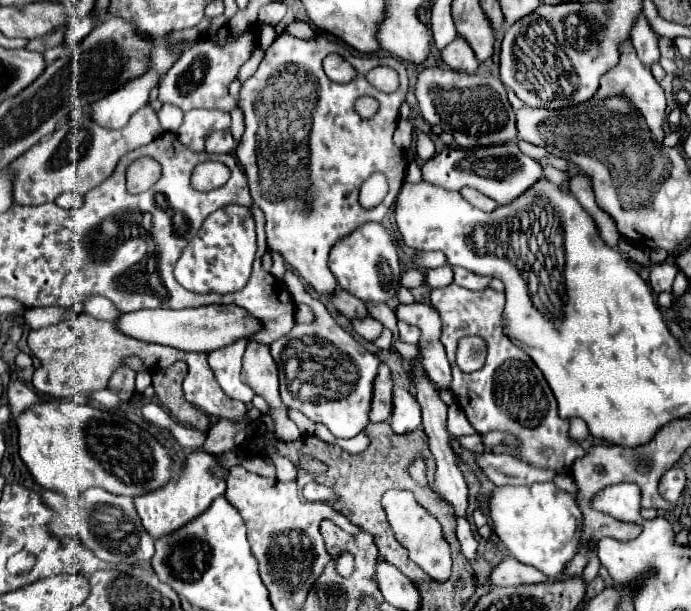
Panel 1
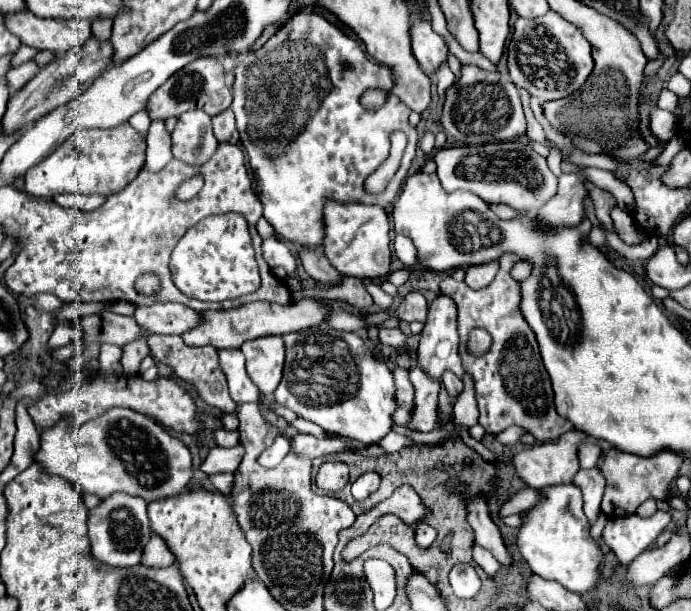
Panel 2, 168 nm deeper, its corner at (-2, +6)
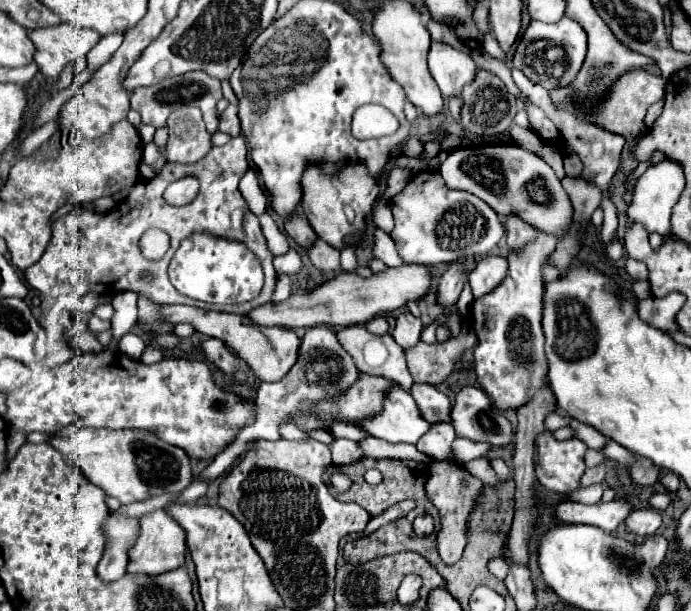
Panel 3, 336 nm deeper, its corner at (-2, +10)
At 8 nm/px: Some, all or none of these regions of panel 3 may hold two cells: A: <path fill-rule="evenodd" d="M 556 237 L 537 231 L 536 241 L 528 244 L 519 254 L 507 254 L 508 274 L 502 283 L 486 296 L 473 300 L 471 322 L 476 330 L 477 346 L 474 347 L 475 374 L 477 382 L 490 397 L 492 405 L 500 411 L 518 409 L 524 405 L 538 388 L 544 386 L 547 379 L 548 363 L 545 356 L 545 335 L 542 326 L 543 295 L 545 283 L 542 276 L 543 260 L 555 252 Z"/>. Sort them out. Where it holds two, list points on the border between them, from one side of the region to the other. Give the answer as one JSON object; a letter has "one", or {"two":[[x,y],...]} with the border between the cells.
{"A":"one"}

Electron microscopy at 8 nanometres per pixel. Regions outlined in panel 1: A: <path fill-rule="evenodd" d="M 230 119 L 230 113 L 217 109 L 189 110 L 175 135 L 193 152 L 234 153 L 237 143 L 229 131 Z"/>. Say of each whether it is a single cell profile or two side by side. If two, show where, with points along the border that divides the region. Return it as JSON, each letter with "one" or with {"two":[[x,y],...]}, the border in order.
{"A":{"two":[[228,130],[212,131],[204,139],[205,150]]}}

